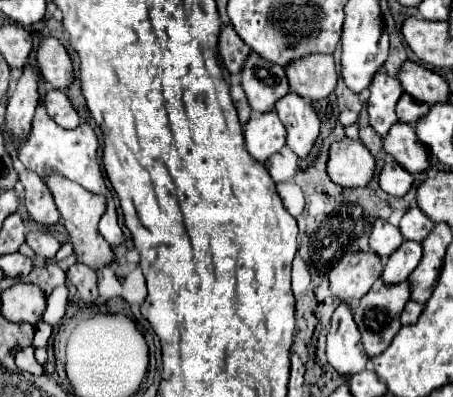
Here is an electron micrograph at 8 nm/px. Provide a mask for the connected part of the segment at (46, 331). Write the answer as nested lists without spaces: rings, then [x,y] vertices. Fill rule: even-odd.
[[[39,321],[39,323],[35,325],[35,337],[33,337],[33,343],[31,343],[31,345],[33,345],[35,349],[45,347],[45,345],[47,345],[47,341],[49,341],[51,331],[53,331],[53,327],[51,327],[51,325],[47,325],[47,323]]]

